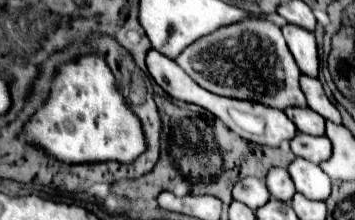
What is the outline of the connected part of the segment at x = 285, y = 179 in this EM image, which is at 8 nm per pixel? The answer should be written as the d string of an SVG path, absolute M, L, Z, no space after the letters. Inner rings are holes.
M271 168L267 174L267 188L273 198L289 202L295 194L295 186L291 184L291 176L285 168Z

